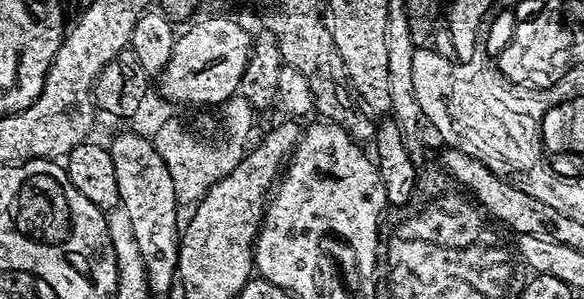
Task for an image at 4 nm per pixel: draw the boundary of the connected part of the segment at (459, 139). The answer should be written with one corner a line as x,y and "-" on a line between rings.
428,46
417,47
410,56
414,94
422,106
423,113
442,134
445,145
456,148
470,158
478,158
478,162
482,162
482,166
502,178
502,182
510,182
510,186
530,194
530,198
536,196
532,188
540,188
540,184
560,184
560,180
556,180
557,169
548,164
549,157
540,134
543,116
553,105
549,89
532,87
529,92
520,92
520,84
508,80
497,65
492,60
488,61
484,54
477,54
473,60
447,60
442,53
431,52
424,47

